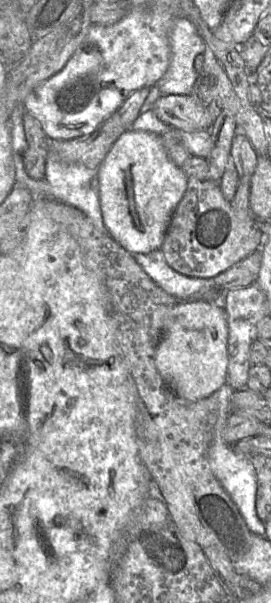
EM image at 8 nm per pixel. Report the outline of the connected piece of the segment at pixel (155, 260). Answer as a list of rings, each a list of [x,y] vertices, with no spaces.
[[[161,249],[133,256],[147,275],[178,301],[192,300],[202,290],[216,288],[214,278],[190,277],[173,270]]]

